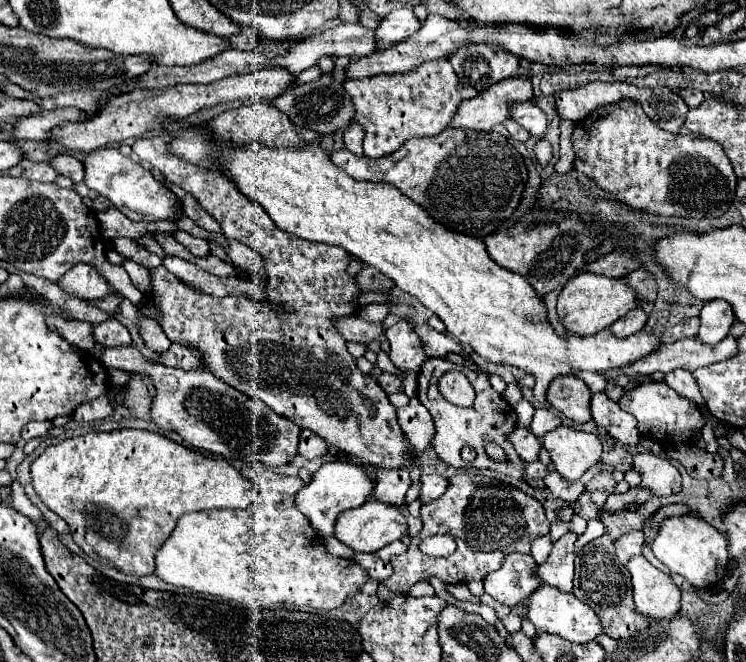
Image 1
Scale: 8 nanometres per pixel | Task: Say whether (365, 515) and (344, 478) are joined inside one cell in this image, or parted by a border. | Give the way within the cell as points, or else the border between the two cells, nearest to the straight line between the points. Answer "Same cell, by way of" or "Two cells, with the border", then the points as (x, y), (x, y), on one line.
Two cells, with the border (333, 536), (334, 526), (341, 513), (364, 505), (365, 501), (368, 501), (368, 498), (371, 497)

